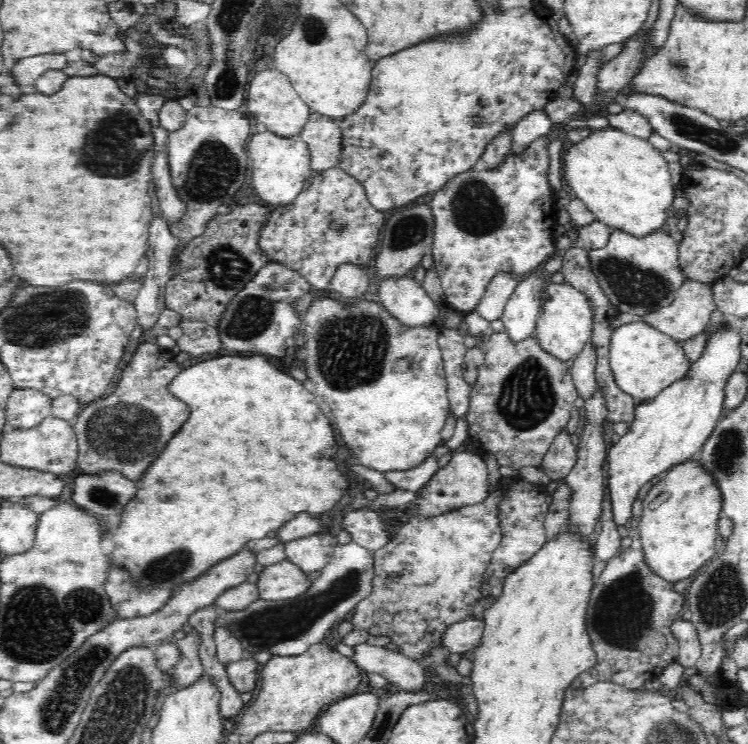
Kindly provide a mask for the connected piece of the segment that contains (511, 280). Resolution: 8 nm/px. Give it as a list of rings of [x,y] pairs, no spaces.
[[[500,271],[496,273],[487,282],[475,311],[488,322],[500,319],[504,303],[518,281],[518,273],[514,273],[514,271]]]

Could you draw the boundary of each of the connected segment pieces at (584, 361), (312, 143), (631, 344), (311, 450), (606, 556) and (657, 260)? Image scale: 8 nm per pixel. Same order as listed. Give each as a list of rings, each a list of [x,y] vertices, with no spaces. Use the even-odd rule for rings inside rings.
[[[592,339],[582,345],[582,350],[578,352],[578,356],[573,361],[570,366],[573,384],[582,400],[586,400],[592,396],[592,392],[597,387],[595,378],[596,352]]]
[[[311,111],[298,136],[307,144],[314,172],[336,166],[341,149],[341,128],[337,120]]]
[[[636,320],[614,327],[608,348],[608,363],[616,387],[632,399],[644,402],[654,398],[658,392],[670,386],[674,379],[679,379],[688,372],[691,362],[684,357],[681,344],[666,337],[666,334],[659,332],[648,322]]]
[[[240,353],[236,356],[218,356],[218,358],[204,360],[204,362],[196,362],[188,368],[183,368],[171,381],[169,385],[171,394],[184,400],[186,404],[190,404],[190,408],[196,408],[196,410],[192,410],[186,424],[166,444],[162,454],[154,460],[154,466],[150,466],[150,470],[136,482],[136,496],[124,506],[124,512],[119,516],[120,520],[111,535],[114,550],[111,552],[110,561],[113,567],[126,568],[130,571],[132,581],[136,585],[171,589],[176,583],[189,581],[203,573],[212,563],[245,548],[247,542],[271,535],[279,526],[296,518],[297,514],[307,512],[310,518],[318,518],[324,512],[328,513],[328,510],[332,510],[332,507],[342,500],[348,488],[348,476],[344,476],[338,470],[336,460],[324,460],[324,458],[330,458],[330,454],[336,454],[334,452],[336,440],[334,440],[334,432],[330,424],[333,419],[329,414],[322,414],[320,406],[323,404],[304,388],[302,382],[298,382],[290,374],[280,372],[276,366],[272,366],[262,356],[240,355]]]
[[[606,484],[603,486],[603,501],[601,502],[601,513],[598,516],[599,532],[596,544],[596,557],[608,563],[621,551],[621,536],[613,520],[612,503],[610,502],[611,489]]]
[[[663,228],[650,231],[643,235],[633,235],[622,229],[611,229],[607,234],[607,241],[602,247],[588,247],[585,249],[585,257],[591,266],[591,272],[597,278],[599,288],[604,296],[619,312],[646,316],[656,307],[666,306],[675,295],[675,290],[685,281],[680,274],[677,261],[677,243],[674,238]]]

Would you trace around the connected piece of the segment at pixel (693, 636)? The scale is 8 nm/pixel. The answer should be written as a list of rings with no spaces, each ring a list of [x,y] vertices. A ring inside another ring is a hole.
[[[676,617],[670,624],[669,630],[679,642],[679,653],[675,661],[684,667],[694,667],[701,653],[701,644],[696,627],[691,621]]]

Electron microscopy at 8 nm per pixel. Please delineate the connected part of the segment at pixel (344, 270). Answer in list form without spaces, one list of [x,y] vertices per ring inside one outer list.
[[[338,263],[329,278],[329,289],[338,292],[341,298],[362,297],[368,289],[369,275],[367,266]]]

